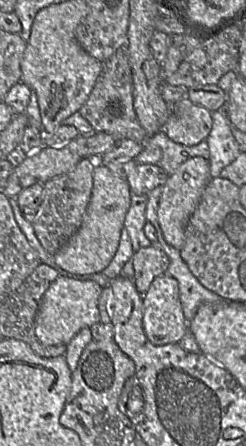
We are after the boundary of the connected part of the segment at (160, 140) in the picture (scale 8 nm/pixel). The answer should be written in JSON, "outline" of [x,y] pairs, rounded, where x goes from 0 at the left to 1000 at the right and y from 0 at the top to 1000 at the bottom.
{"outline":[[[646,294],[573,323],[581,334],[545,359],[642,372],[687,395],[772,354],[813,350],[850,359],[850,327],[837,316],[752,327],[699,316],[667,294]]]}

